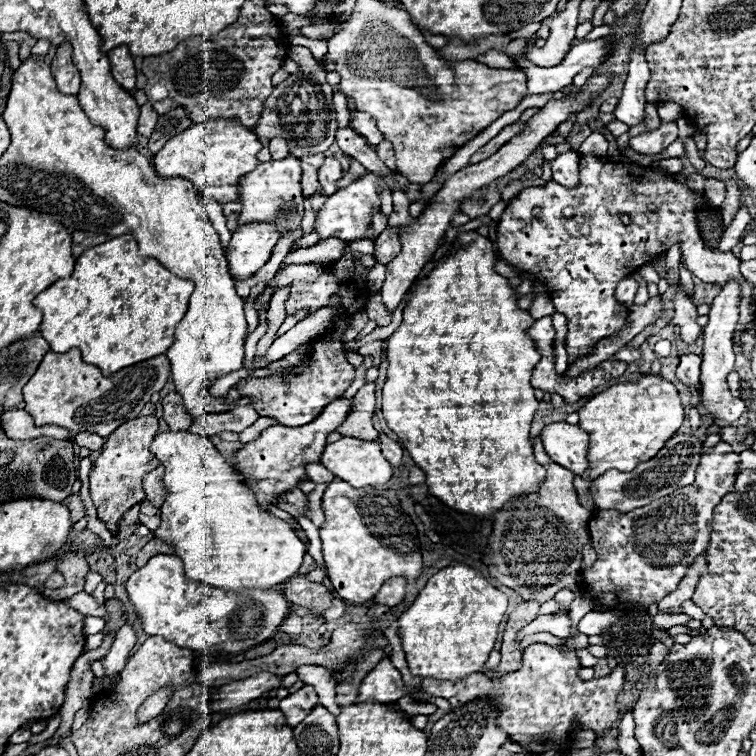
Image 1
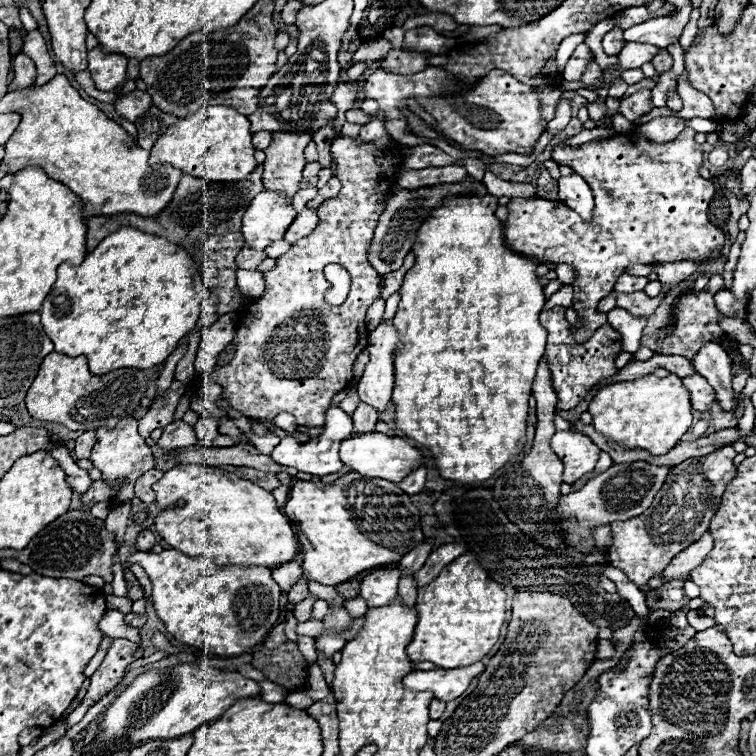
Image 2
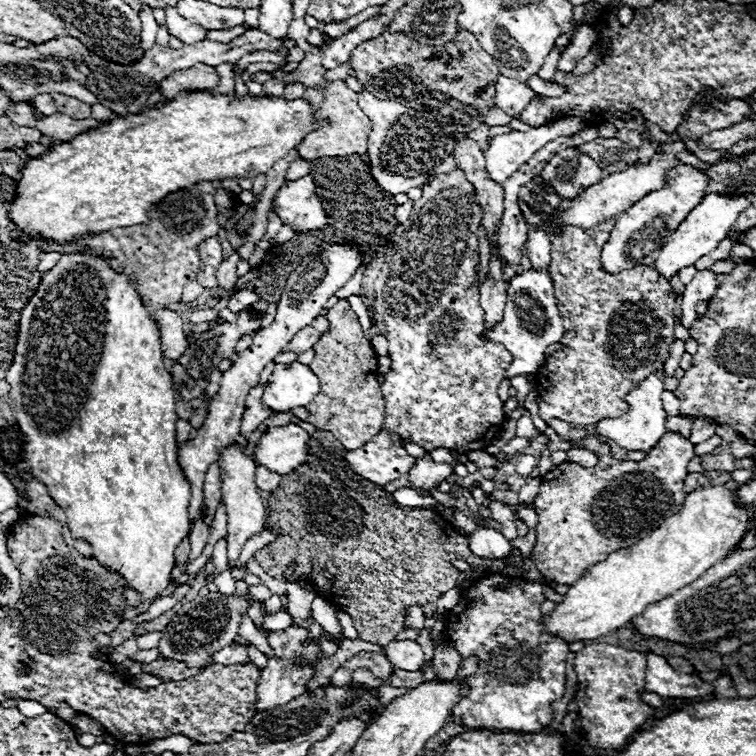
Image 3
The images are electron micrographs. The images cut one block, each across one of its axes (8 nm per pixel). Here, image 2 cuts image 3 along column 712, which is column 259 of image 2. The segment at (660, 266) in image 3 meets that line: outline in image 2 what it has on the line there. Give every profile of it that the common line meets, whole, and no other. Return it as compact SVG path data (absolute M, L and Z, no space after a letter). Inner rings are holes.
M262 190L242 218L244 240L254 250L264 250L272 242L284 238L284 232L294 218L292 198L286 198L286 194L274 194L274 190Z

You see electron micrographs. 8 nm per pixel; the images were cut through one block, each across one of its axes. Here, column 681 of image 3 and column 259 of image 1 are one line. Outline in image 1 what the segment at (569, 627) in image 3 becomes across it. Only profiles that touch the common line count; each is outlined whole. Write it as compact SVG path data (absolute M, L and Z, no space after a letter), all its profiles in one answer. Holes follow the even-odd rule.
M166 430L154 436L150 450L164 464L164 486L168 498L162 504L162 524L154 532L156 538L164 540L174 548L176 556L184 562L184 574L192 580L200 580L220 590L244 590L244 588L276 588L286 584L300 568L302 556L306 554L304 544L294 530L280 518L258 508L254 494L242 484L236 470L224 462L216 452L214 444L206 436L192 434L188 430Z

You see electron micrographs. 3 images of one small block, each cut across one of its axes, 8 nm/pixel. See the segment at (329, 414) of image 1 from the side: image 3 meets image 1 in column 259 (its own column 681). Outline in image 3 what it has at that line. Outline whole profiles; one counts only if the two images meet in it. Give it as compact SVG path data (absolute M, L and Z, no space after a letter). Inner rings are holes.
M666 432L662 442L640 462L620 462L616 458L600 458L594 468L582 468L574 462L558 464L552 472L542 476L538 496L534 500L534 510L538 514L536 526L536 546L530 554L534 566L542 572L546 582L570 584L582 576L582 572L594 564L606 560L608 554L628 548L638 540L650 536L666 518L674 516L684 500L684 478L688 474L688 460L694 456L694 444L680 438L674 432Z

